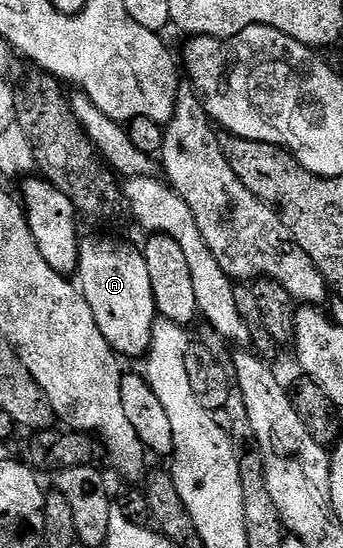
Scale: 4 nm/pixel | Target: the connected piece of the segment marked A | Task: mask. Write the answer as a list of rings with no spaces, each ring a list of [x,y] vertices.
[[[83,235],[78,245],[77,277],[79,289],[109,346],[123,357],[143,357],[150,349],[151,332],[158,317],[152,280],[141,249],[112,236]]]

